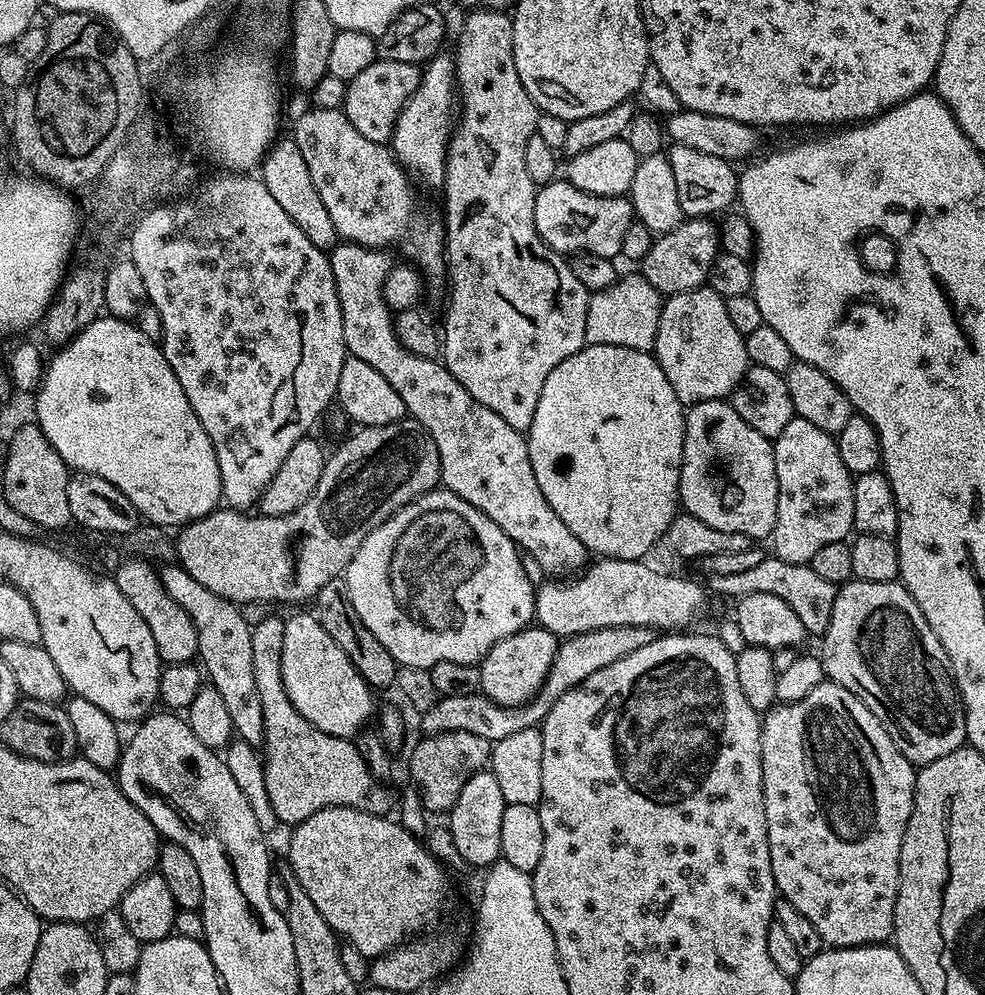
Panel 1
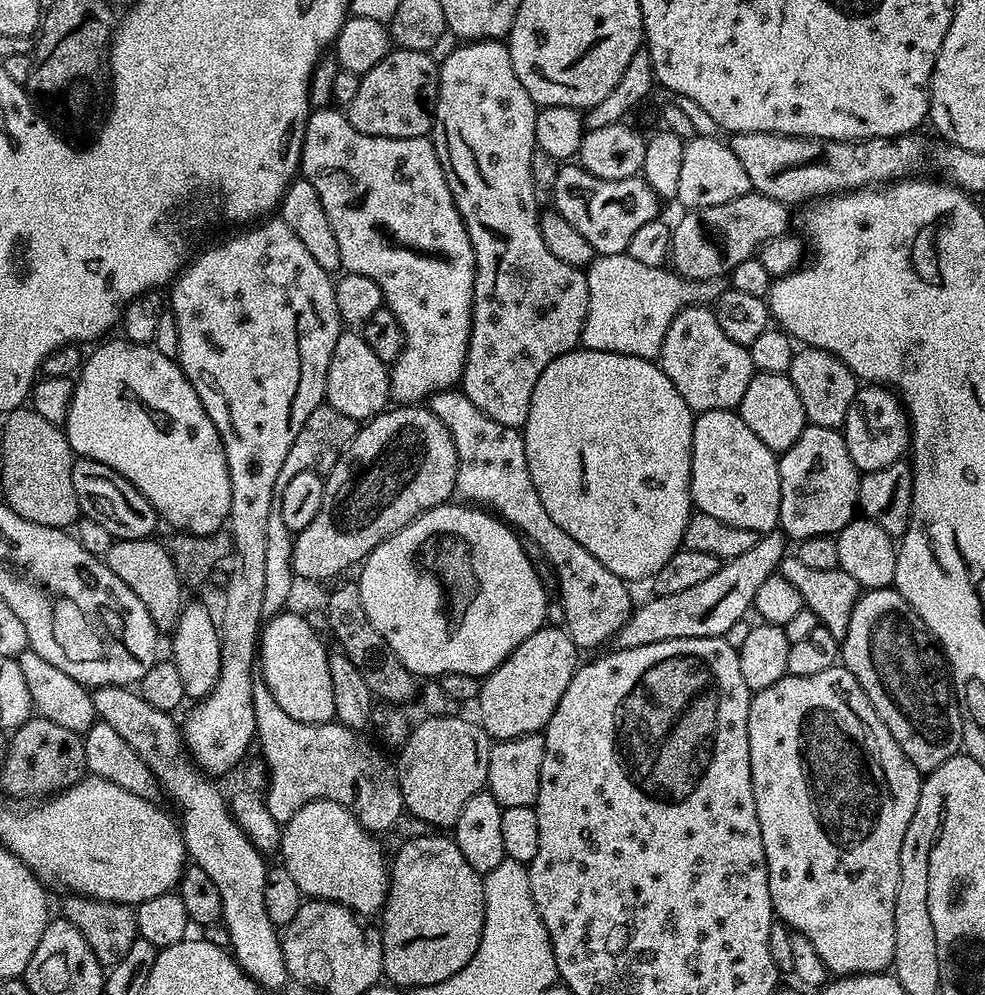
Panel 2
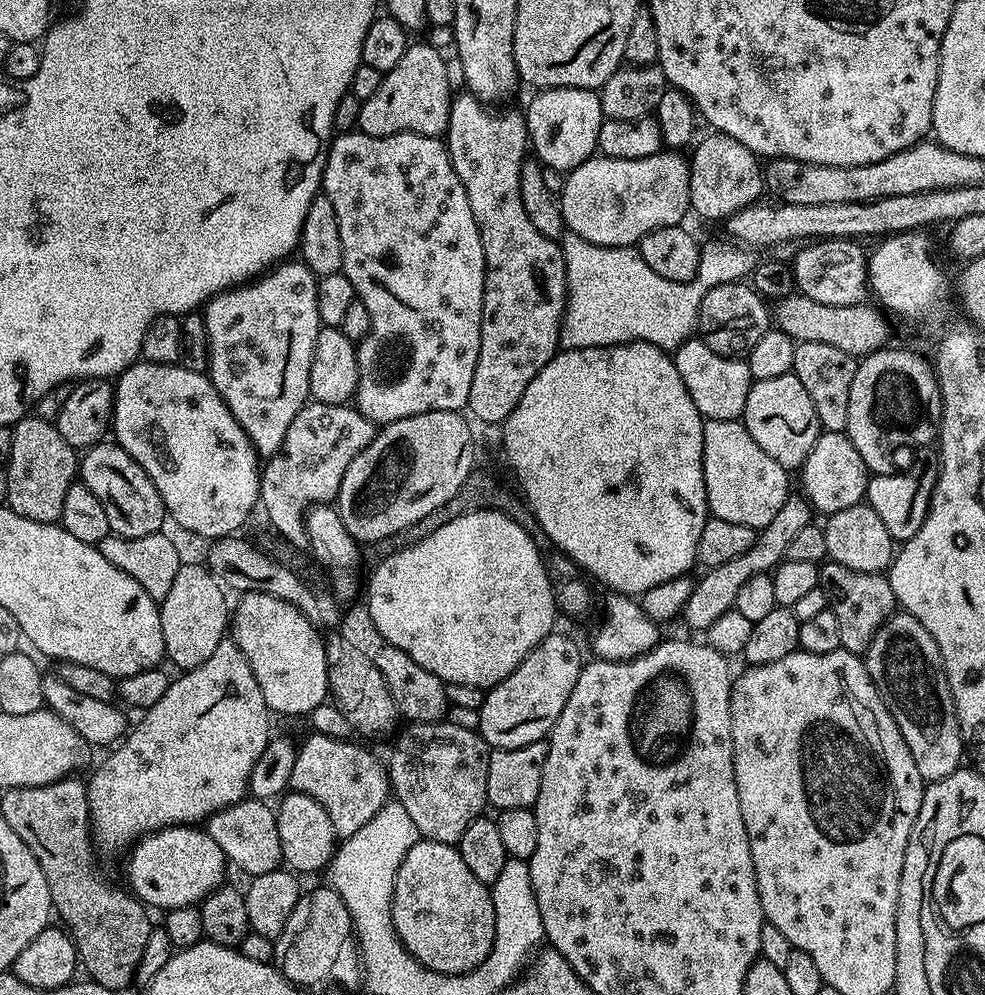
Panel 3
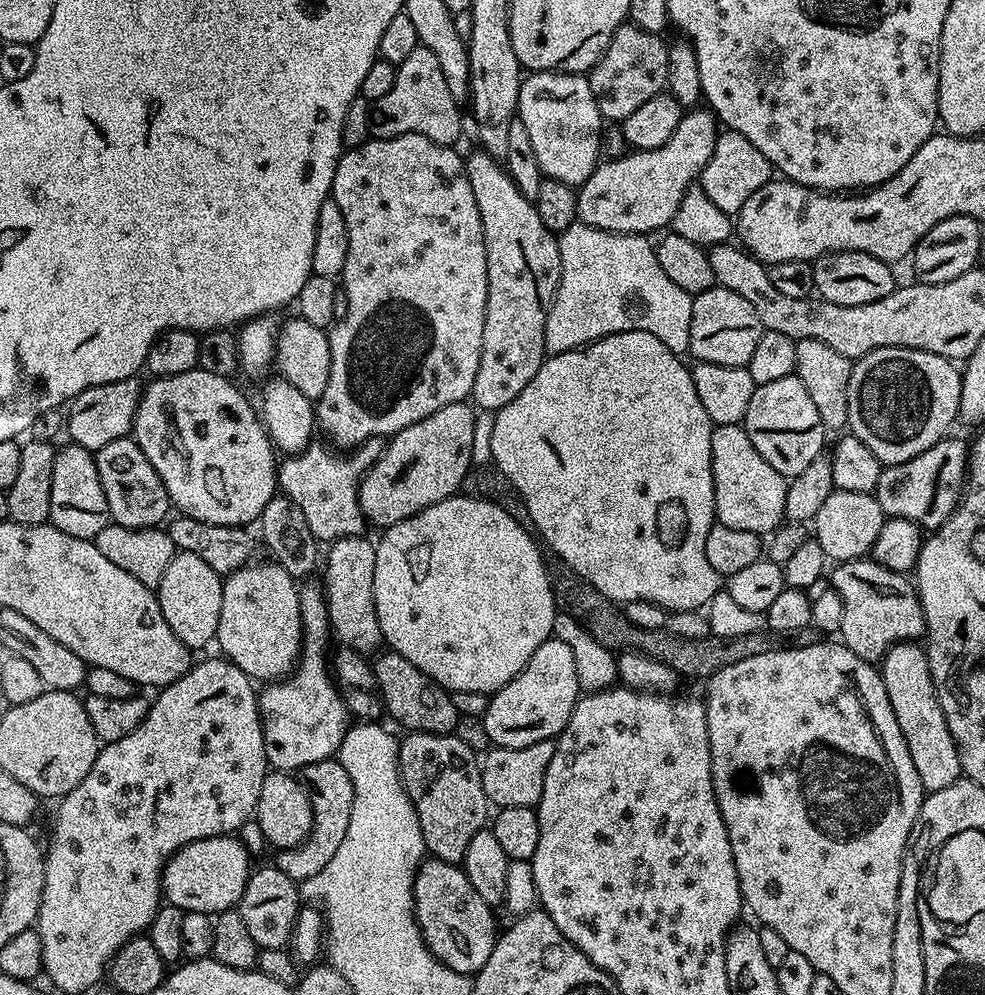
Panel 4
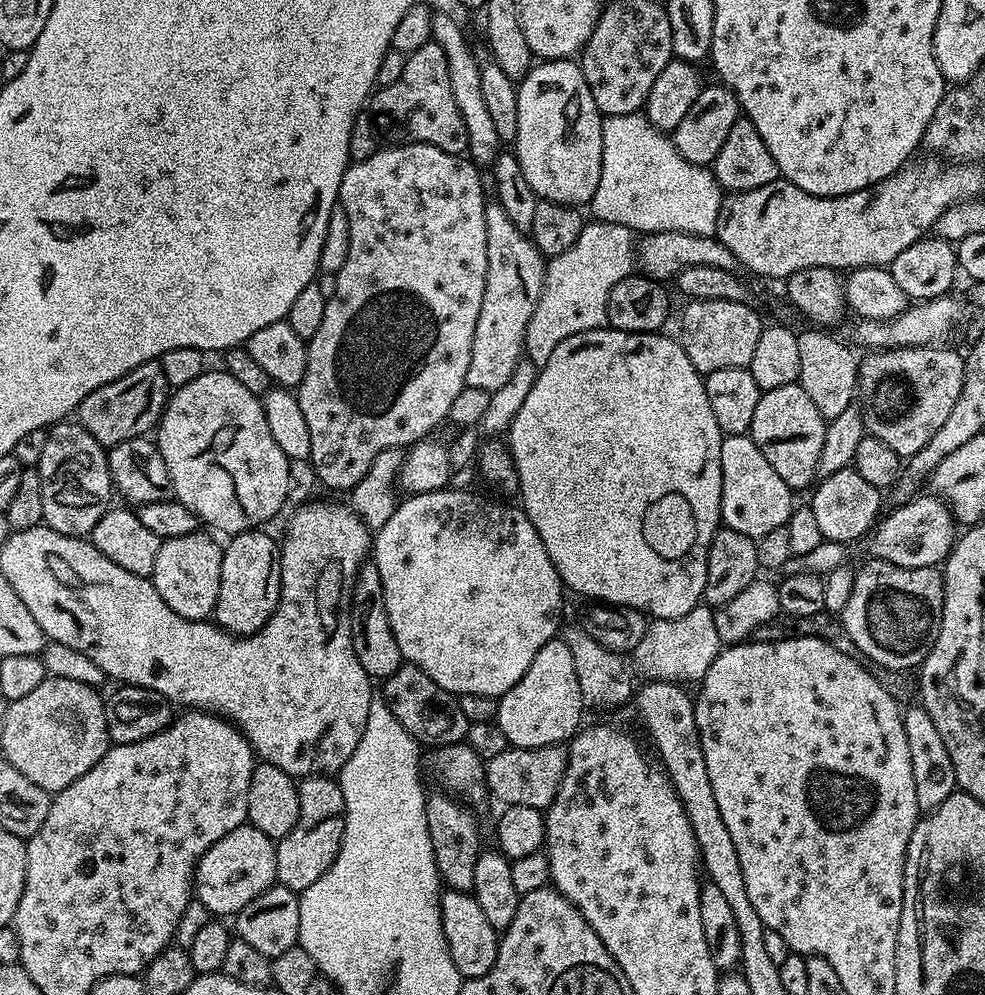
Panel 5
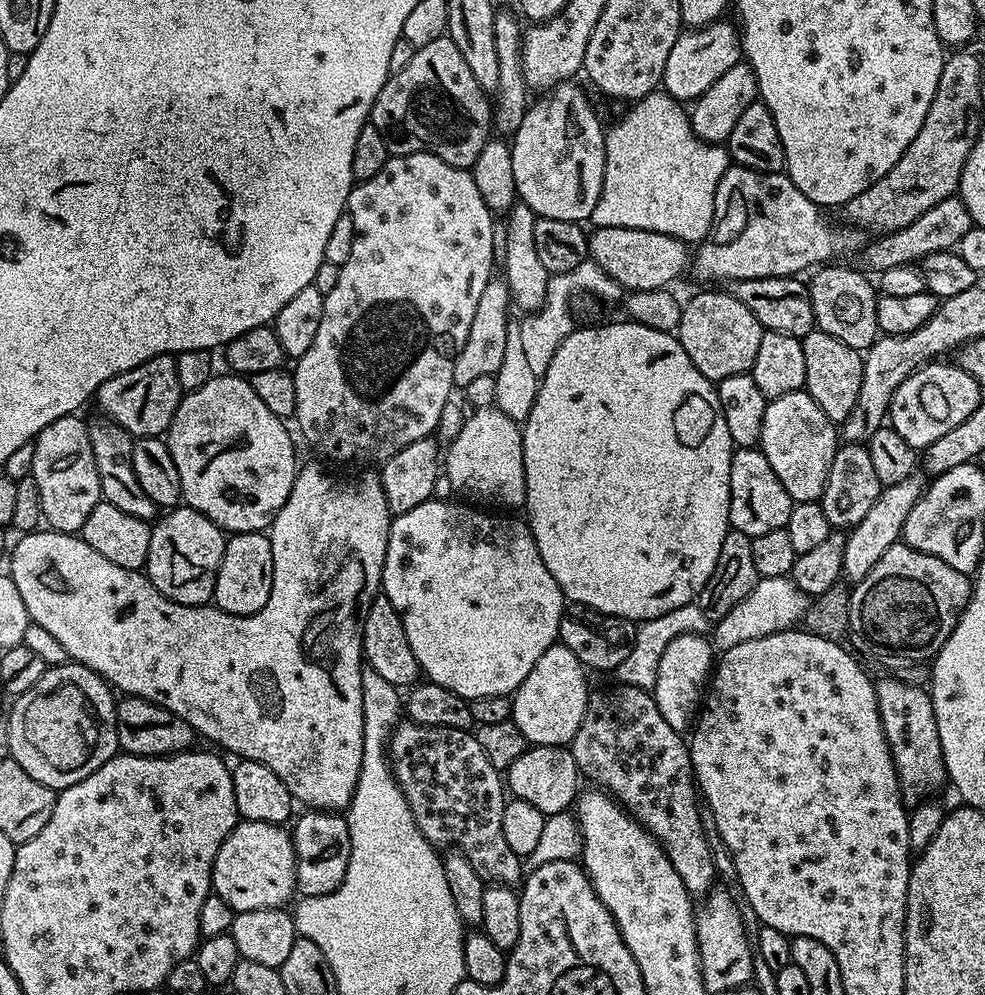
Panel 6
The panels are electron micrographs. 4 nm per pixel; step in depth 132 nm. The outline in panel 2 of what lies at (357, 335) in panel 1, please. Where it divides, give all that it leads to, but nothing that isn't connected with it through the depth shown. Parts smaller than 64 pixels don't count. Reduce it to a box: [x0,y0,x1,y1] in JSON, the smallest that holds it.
[430,390,634,649]

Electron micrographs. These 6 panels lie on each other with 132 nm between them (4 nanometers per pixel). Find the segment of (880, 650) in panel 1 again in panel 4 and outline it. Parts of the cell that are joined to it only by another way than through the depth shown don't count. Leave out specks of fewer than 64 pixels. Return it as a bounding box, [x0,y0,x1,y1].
[878,642,962,793]

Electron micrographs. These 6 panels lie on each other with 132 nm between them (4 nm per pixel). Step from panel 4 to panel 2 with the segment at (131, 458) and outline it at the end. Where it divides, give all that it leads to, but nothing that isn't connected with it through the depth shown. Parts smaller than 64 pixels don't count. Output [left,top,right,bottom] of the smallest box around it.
[72,458,158,540]

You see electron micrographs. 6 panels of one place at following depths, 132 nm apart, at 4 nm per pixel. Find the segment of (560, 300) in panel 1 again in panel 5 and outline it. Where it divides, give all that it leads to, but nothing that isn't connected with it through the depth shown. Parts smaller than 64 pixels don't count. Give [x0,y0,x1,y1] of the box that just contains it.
[466,203,546,394]

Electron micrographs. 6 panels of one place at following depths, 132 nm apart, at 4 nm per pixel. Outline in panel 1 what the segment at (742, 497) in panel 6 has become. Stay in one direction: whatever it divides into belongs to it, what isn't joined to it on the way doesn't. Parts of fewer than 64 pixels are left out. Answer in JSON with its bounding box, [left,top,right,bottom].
[680,399,778,542]

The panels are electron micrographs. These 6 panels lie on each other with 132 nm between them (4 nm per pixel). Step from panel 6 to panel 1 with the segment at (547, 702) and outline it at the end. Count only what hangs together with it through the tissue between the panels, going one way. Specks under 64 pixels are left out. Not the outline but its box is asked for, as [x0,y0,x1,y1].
[478,626,558,708]

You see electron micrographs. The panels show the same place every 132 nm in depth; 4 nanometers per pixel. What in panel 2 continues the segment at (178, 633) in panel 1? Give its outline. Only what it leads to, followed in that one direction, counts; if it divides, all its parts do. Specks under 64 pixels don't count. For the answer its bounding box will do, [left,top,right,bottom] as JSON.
[102,538,186,634]

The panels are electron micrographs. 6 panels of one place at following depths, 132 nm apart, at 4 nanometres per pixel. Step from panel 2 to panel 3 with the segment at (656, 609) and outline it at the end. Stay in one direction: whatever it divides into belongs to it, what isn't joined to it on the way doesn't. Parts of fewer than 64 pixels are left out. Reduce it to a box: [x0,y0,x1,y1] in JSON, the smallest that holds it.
[682,494,814,630]

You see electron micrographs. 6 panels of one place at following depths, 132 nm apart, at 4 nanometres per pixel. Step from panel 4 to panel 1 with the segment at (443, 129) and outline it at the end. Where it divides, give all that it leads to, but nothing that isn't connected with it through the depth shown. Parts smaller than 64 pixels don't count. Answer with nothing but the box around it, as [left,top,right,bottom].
[342,59,421,145]

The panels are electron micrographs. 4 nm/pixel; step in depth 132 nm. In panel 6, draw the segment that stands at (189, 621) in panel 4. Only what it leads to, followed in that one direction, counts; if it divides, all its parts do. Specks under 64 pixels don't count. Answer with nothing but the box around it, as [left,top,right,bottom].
[146,506,225,604]

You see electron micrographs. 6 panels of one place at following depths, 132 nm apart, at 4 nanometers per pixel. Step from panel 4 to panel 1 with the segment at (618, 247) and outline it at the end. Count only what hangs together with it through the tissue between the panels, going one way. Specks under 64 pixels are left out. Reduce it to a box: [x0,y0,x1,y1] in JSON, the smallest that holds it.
[584,275,662,352]

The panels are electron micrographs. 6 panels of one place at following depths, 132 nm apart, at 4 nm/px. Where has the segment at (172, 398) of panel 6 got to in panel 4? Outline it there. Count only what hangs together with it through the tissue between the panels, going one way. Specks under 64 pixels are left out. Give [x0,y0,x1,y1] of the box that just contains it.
[66,378,142,454]

